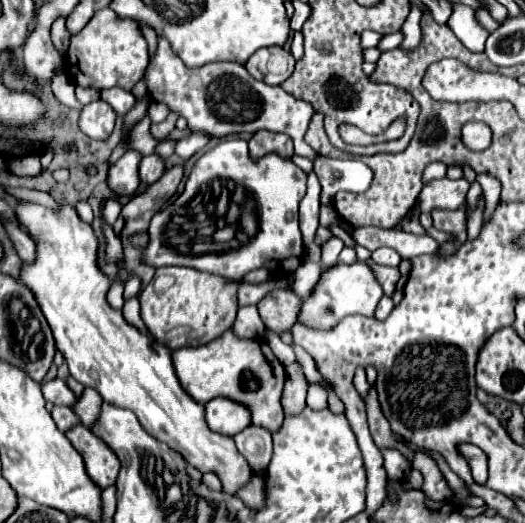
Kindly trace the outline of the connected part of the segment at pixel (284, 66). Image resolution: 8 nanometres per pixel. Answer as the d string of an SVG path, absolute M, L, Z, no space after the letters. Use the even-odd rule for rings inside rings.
M278 45L272 47L262 47L258 49L248 61L246 61L246 71L258 79L266 81L268 85L280 85L280 81L288 79L294 69L294 57L284 51Z

